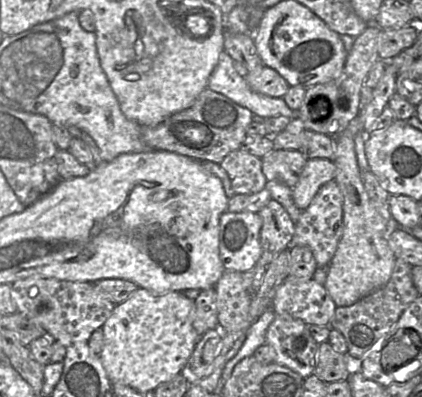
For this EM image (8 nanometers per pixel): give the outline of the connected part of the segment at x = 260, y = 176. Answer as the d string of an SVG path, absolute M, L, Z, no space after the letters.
M238 149L230 152L219 165L228 174L232 190L236 195L255 194L265 188L267 180L262 172L261 158Z

